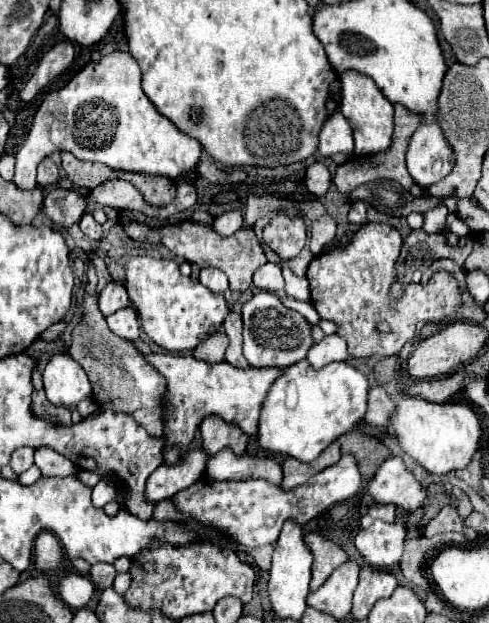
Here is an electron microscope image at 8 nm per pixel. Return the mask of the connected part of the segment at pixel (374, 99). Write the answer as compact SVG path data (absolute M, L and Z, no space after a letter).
M344 71L338 75L340 77L340 89L342 89L342 99L340 99L340 111L346 117L346 121L352 127L354 141L358 143L356 155L372 155L376 151L386 151L390 145L392 129L394 129L394 107L392 103L382 95L382 91L374 85L374 81L358 71Z

